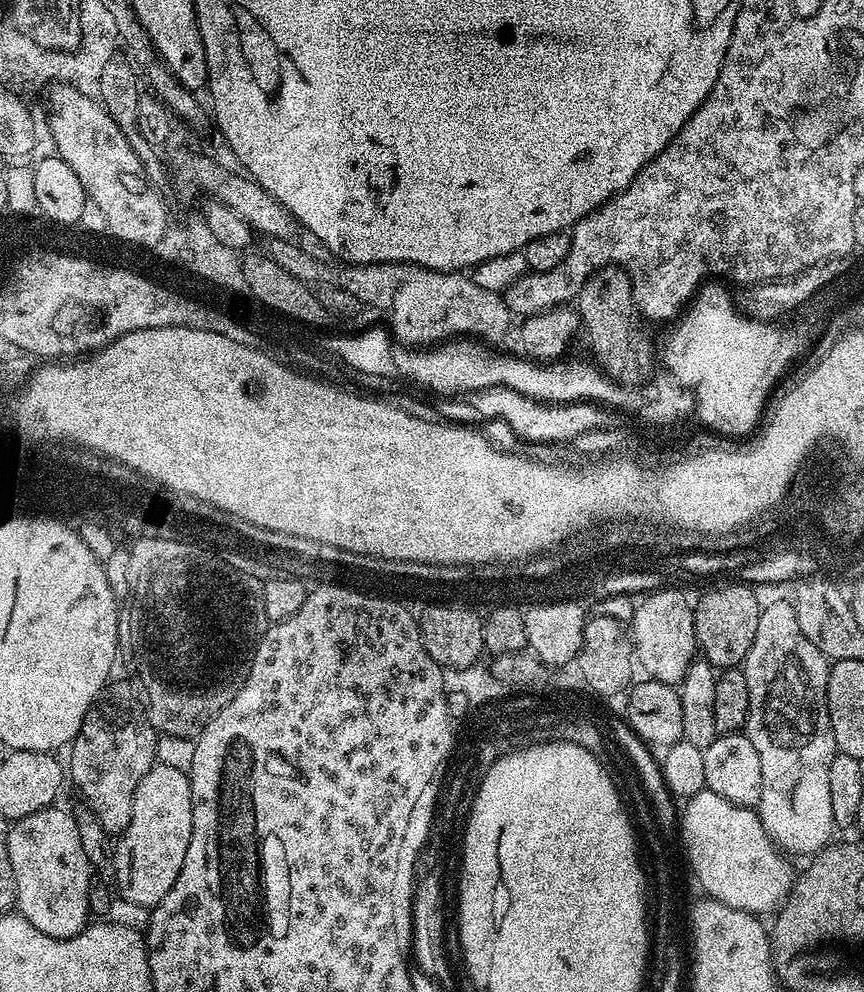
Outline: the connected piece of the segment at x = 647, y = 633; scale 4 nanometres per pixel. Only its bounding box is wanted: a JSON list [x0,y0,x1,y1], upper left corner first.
[630,587,698,686]

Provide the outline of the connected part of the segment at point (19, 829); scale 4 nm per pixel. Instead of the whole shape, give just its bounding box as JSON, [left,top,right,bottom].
[8,806,94,938]

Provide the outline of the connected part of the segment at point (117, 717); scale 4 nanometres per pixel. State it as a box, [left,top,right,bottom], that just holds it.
[66,685,158,834]

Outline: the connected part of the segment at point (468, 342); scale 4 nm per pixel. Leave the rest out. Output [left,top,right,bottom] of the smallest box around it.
[395,338,582,404]

